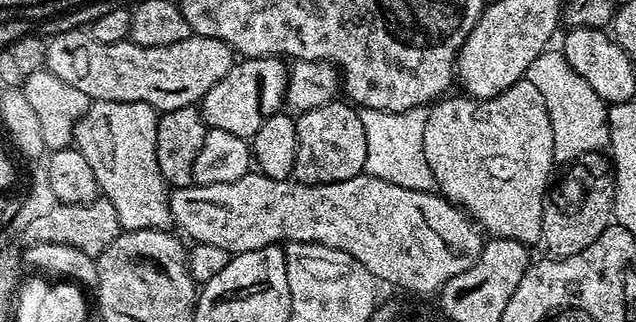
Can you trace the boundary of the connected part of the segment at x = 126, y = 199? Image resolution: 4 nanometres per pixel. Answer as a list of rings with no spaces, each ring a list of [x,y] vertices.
[[[101,99],[89,102],[88,108],[76,123],[74,146],[82,153],[82,157],[86,157],[86,161],[90,161],[90,169],[94,169],[94,177],[100,186],[100,195],[112,204],[121,228],[125,231],[151,227],[164,229],[172,223],[172,214],[168,208],[170,187],[164,182],[156,160],[159,124],[158,113],[149,103]]]

